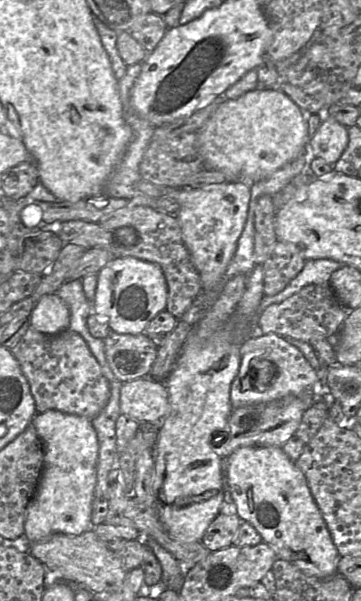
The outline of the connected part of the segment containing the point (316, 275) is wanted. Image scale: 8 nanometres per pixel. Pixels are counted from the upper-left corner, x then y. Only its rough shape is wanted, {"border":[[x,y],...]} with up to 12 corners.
{"border":[[332,259],[306,260],[281,292],[263,296],[259,312],[285,301],[307,285],[328,285],[342,265]]}

